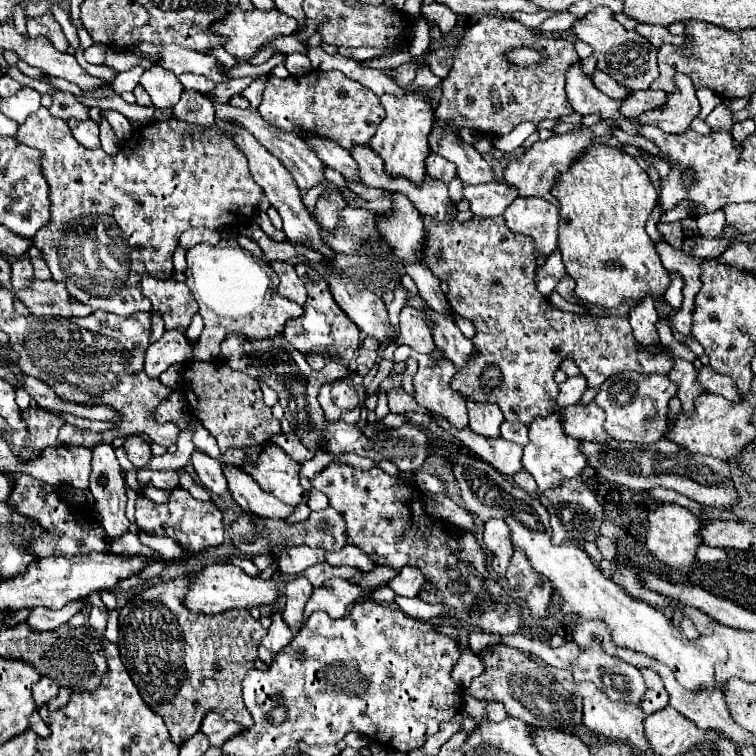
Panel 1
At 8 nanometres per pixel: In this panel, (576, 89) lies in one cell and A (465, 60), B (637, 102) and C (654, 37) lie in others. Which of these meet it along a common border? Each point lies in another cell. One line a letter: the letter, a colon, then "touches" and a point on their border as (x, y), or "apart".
A: touches (565, 86)
B: touches (624, 115)
C: apart

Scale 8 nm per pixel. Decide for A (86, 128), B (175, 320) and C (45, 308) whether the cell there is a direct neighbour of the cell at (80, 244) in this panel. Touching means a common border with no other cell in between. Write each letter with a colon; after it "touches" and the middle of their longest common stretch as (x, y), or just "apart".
A: touches (77, 140)
B: touches (141, 290)
C: touches (71, 294)

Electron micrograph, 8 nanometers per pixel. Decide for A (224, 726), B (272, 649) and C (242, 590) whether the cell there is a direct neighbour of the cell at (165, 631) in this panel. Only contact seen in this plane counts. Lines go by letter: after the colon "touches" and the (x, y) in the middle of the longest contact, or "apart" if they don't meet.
A: touches (223, 717)
B: touches (259, 644)
C: touches (201, 611)

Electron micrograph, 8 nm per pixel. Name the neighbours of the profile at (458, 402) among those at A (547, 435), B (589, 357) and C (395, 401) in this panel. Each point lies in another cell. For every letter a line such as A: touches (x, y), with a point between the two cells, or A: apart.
A: apart
B: touches (454, 389)
C: touches (421, 405)

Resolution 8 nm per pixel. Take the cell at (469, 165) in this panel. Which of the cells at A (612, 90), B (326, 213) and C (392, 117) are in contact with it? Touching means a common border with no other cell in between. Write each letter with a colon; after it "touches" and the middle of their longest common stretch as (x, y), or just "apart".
A: apart
B: apart
C: touches (428, 133)

